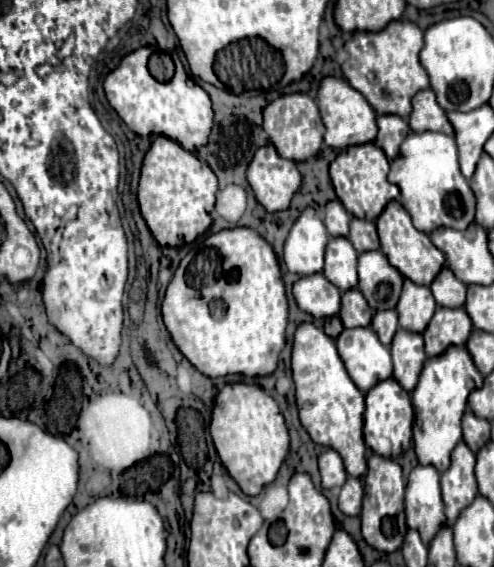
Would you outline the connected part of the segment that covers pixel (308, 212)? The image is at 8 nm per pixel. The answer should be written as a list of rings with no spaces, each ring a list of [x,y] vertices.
[[[305,208],[289,230],[285,240],[285,264],[289,272],[309,276],[323,270],[327,228],[313,208]]]

